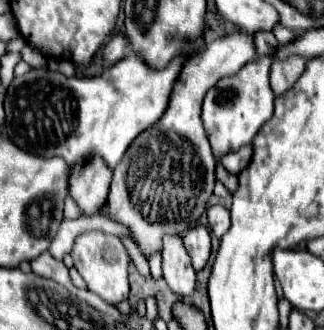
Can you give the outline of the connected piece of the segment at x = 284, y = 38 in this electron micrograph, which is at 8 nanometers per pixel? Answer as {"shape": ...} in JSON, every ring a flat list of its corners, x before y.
{"shape":[[276,26,276,28,274,28,274,36,276,36,276,40,278,40,282,46,288,46,288,44,292,44,294,40,298,40,298,32,292,32,292,30,284,28,284,26]]}

